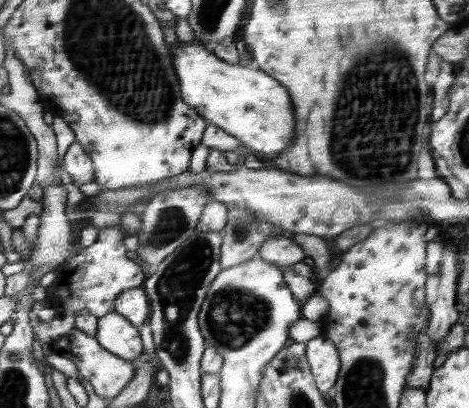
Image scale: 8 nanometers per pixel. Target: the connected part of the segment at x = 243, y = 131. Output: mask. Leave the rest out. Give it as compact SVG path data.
M197 42L181 43L178 48L173 49L175 67L182 82L182 91L185 101L193 106L210 124L219 127L235 135L248 148L265 154L266 158L273 158L285 148L293 144L295 138L295 110L291 104L291 96L285 86L279 86L275 78L259 68L231 64L226 60L218 58L215 50L210 46L201 45Z

